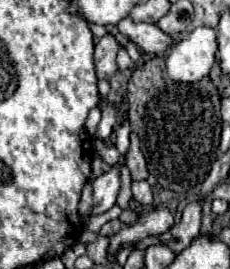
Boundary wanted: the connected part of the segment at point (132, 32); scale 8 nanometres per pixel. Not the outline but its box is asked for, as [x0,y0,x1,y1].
[114,17,170,53]

